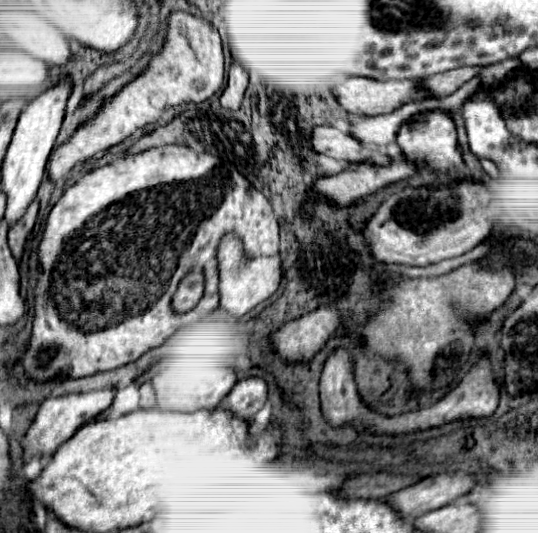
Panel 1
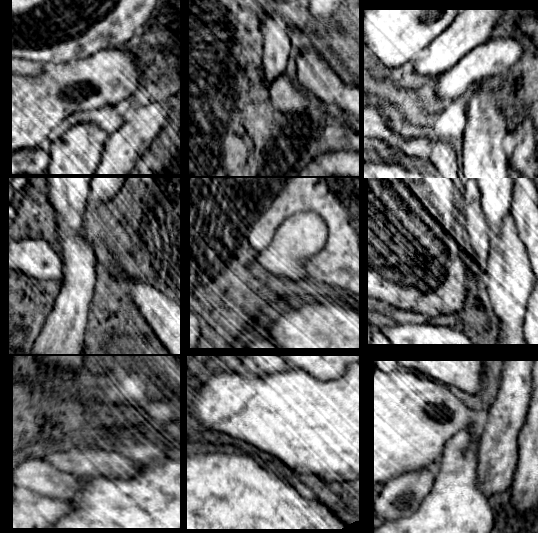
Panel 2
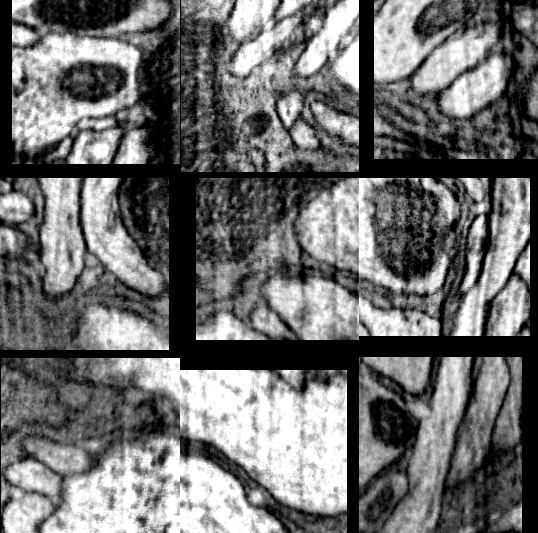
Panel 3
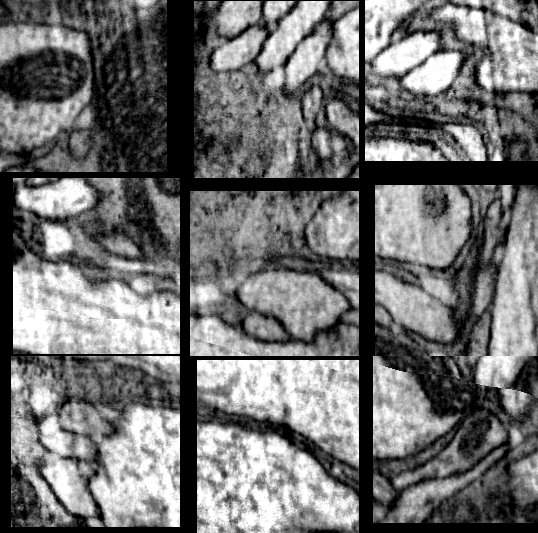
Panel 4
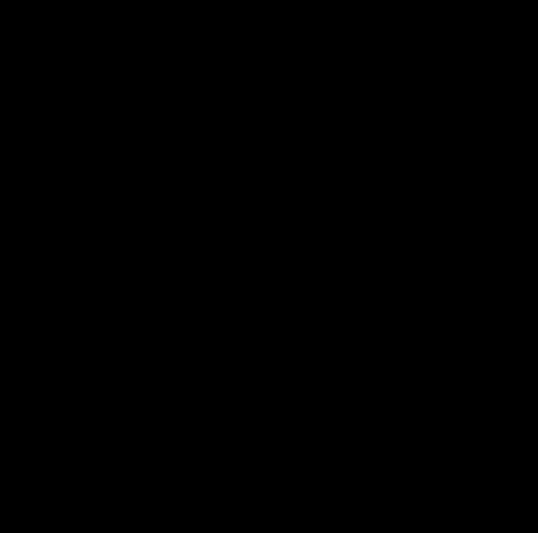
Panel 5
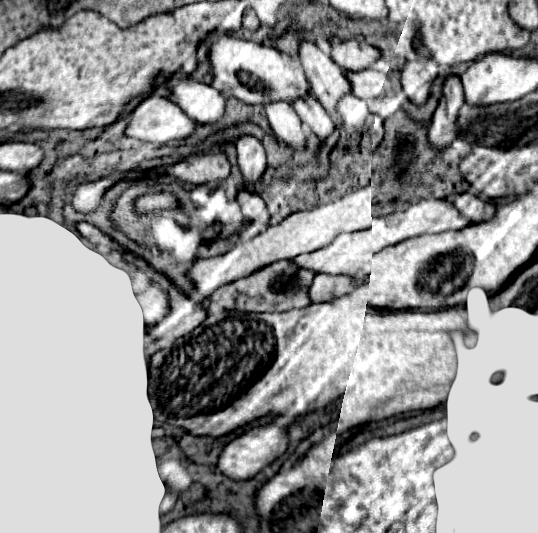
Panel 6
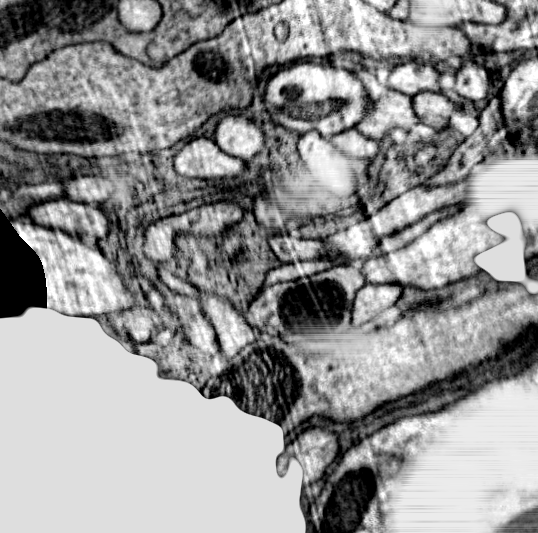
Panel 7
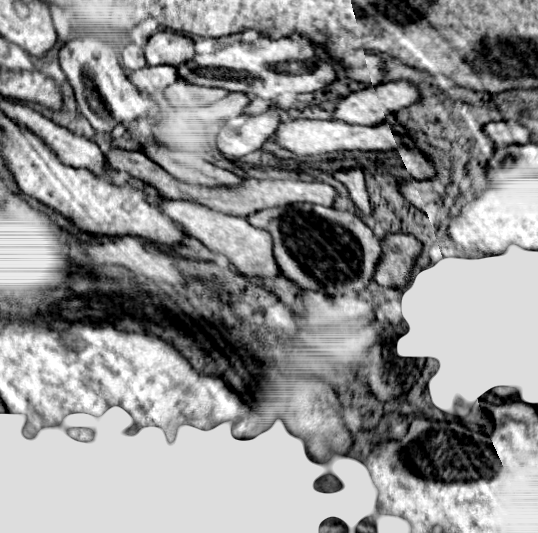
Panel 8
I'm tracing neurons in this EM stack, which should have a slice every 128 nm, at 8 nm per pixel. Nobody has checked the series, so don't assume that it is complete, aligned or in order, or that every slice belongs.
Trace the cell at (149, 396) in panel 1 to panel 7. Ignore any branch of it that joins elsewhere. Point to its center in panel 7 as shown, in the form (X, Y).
(316, 308)

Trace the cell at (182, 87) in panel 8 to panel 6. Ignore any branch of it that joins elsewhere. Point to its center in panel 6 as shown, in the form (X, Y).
(322, 76)

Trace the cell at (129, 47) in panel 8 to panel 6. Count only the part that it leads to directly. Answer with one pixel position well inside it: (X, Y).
(417, 75)

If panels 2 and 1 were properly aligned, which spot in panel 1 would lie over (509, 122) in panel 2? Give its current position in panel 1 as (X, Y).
(6, 146)

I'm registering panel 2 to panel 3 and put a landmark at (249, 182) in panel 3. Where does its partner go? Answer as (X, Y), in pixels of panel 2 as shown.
(215, 184)

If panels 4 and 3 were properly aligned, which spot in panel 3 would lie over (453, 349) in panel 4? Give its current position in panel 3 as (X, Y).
(401, 371)

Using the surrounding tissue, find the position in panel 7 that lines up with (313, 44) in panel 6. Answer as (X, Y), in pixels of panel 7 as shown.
(349, 57)

